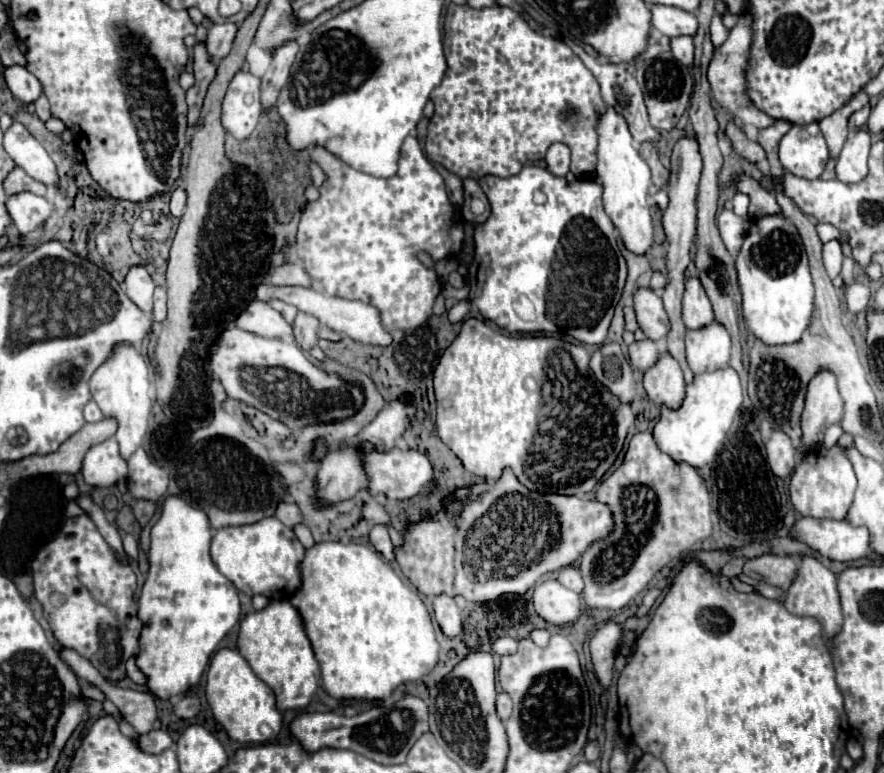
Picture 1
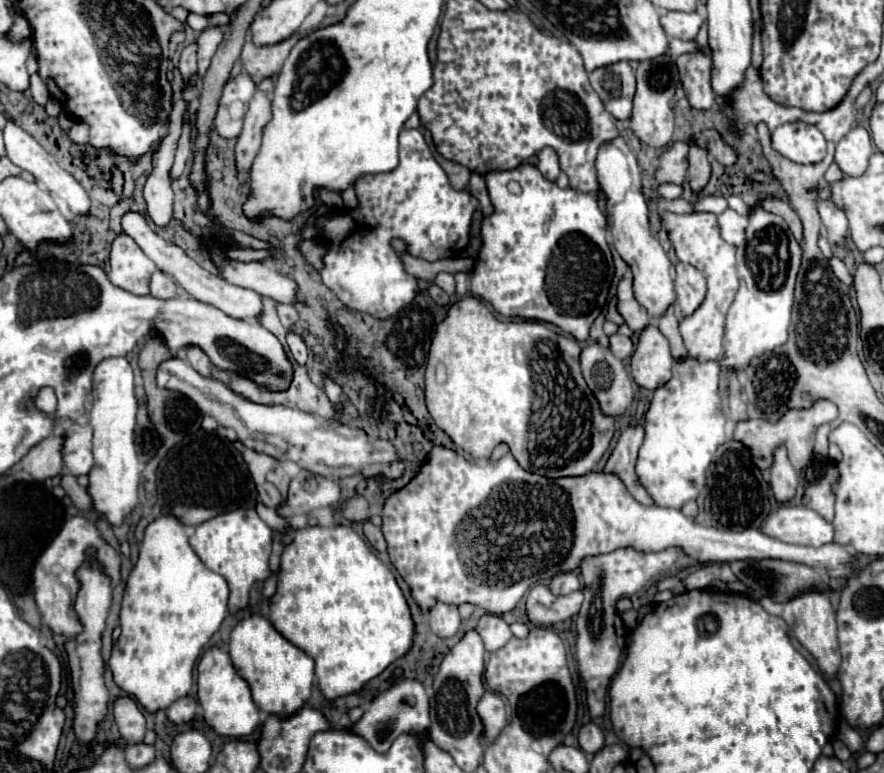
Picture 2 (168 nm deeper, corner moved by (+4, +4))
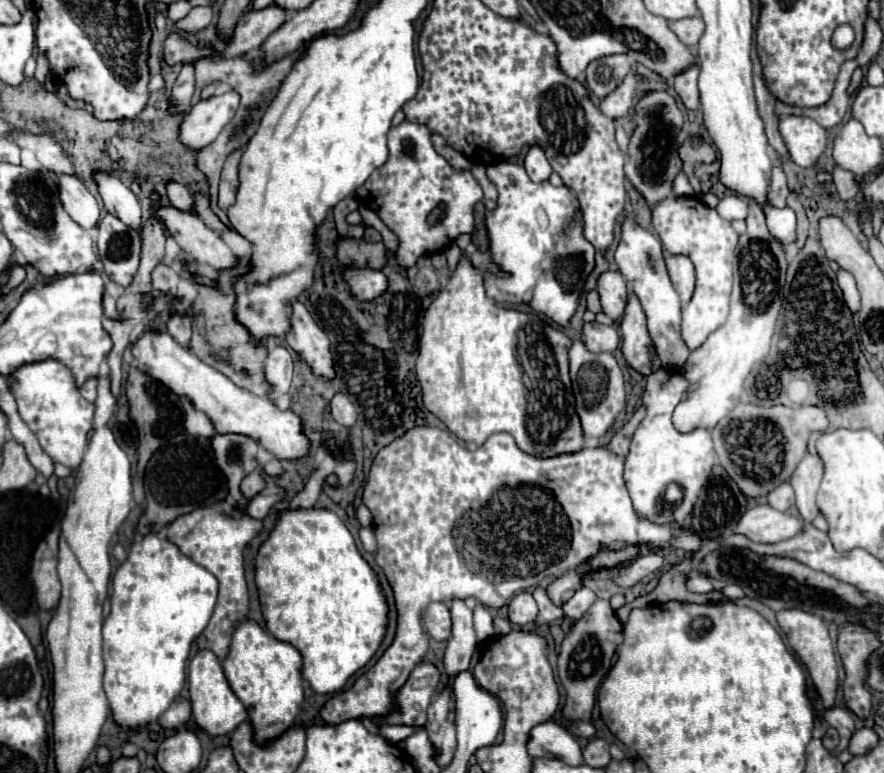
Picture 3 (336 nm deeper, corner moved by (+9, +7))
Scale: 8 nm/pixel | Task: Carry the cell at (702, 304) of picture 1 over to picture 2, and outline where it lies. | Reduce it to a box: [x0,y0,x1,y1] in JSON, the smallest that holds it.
[675,262,705,316]

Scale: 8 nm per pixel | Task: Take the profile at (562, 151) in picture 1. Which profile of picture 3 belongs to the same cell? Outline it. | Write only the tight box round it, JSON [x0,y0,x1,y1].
[524,147,552,181]

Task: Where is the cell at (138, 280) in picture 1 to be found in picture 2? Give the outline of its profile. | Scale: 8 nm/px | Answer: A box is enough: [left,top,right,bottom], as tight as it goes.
[109,232,157,296]

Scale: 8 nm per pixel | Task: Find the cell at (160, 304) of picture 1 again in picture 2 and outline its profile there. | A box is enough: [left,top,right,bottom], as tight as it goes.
[151,270,179,298]

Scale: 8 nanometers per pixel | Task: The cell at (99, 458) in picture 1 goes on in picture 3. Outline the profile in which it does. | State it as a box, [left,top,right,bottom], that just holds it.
[10,361,94,469]

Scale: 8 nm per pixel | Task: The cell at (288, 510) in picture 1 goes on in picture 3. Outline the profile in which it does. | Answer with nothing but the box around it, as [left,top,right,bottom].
[240,471,266,499]

